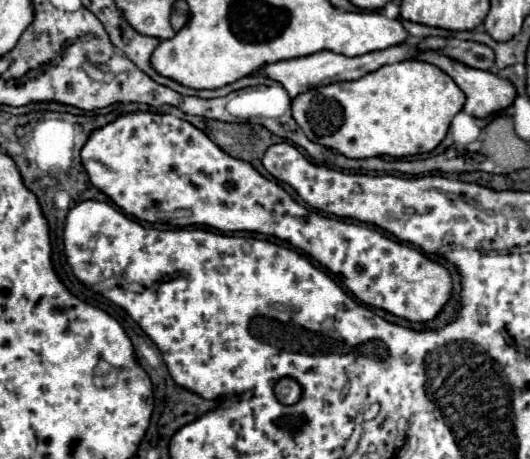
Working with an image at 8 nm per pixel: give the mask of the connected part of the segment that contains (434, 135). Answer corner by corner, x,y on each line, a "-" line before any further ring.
406,60
406,62
386,64
358,80
336,82
308,90
292,100
292,116
312,142
332,148
348,158
370,158
370,156
402,158
402,156
432,152
444,140
452,118
462,110
464,102
466,102
464,92
438,66
420,60

